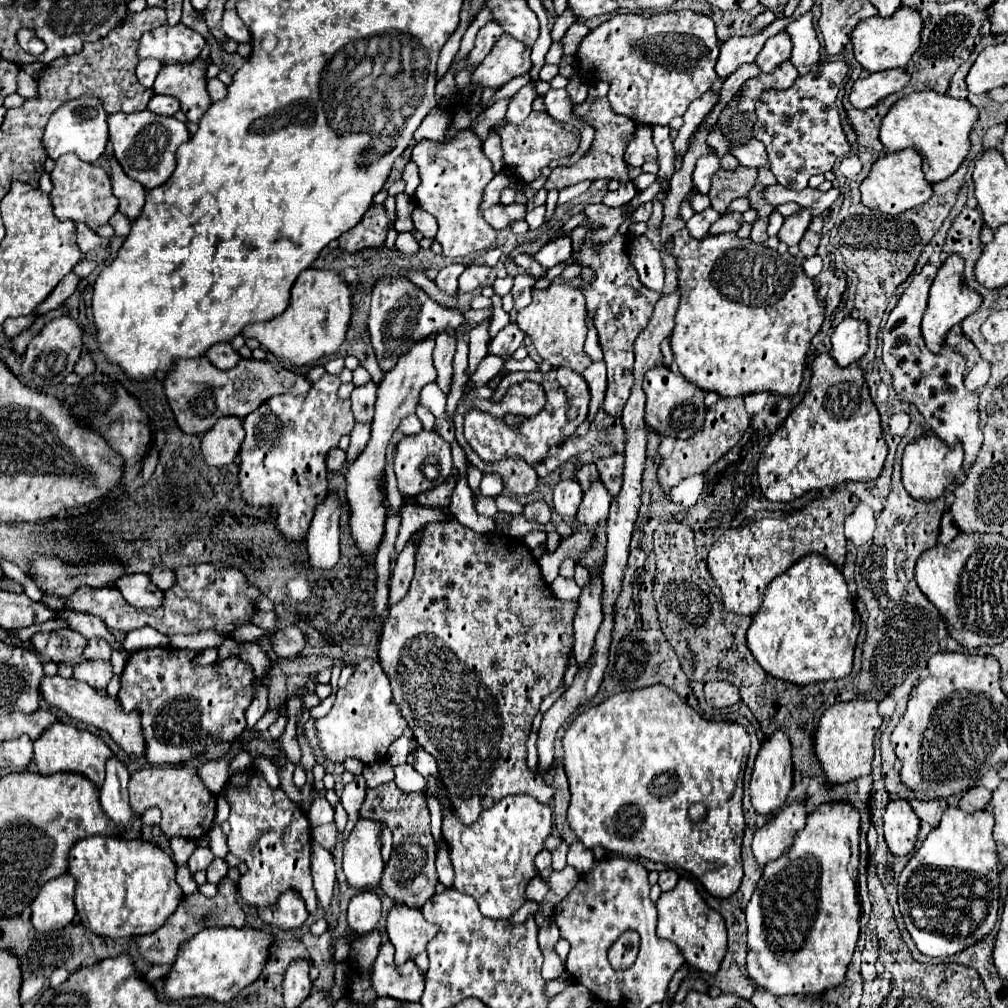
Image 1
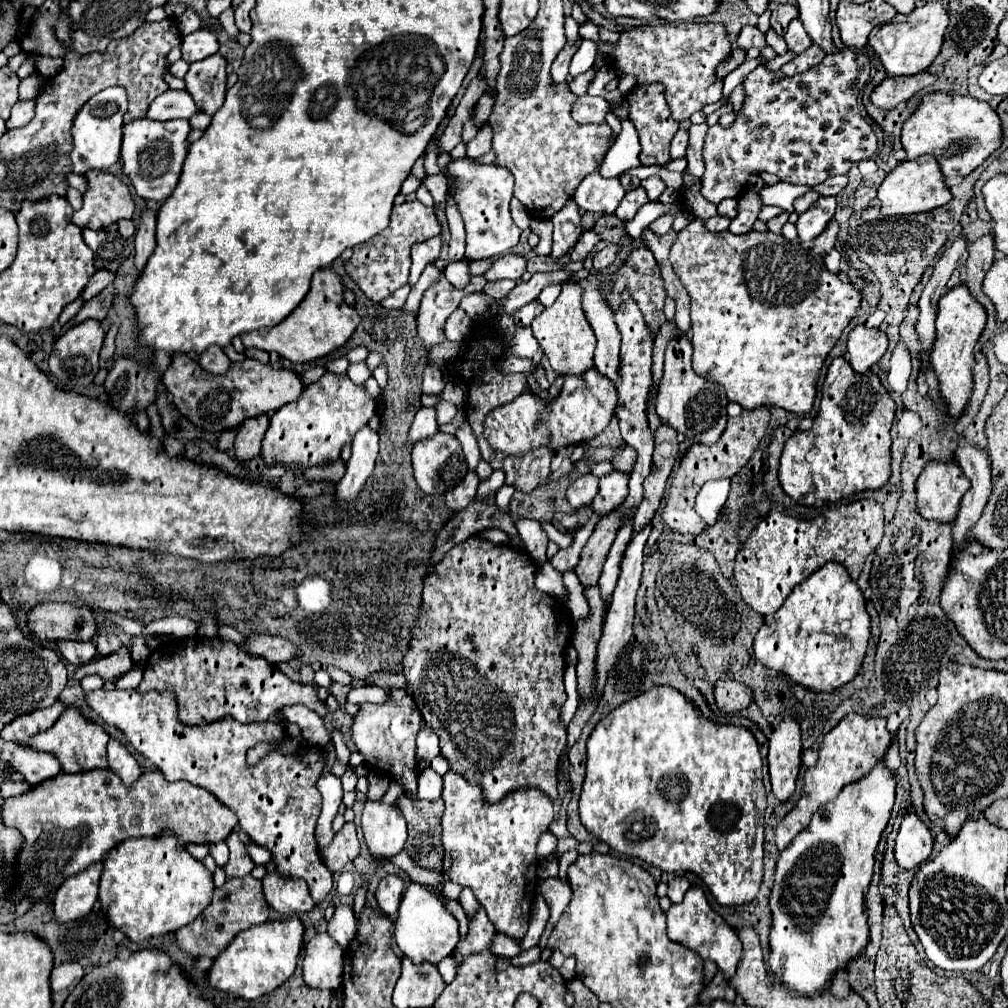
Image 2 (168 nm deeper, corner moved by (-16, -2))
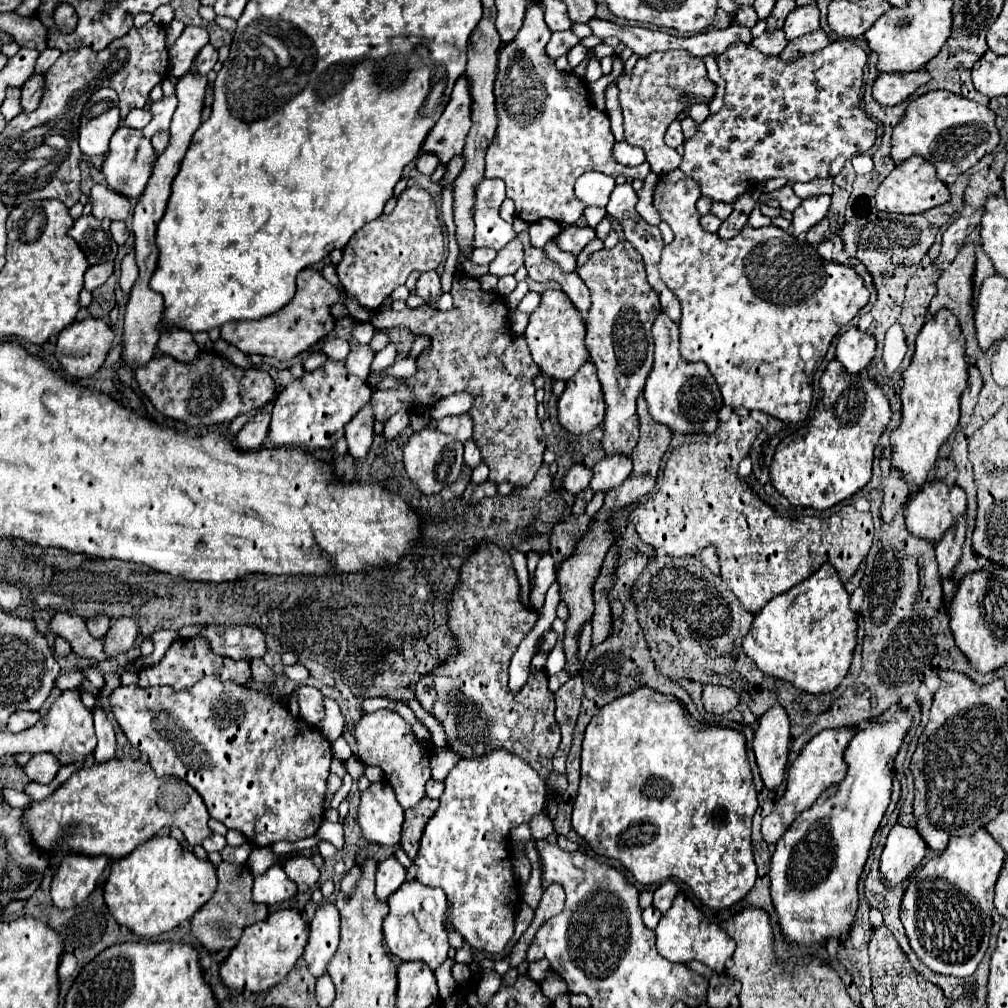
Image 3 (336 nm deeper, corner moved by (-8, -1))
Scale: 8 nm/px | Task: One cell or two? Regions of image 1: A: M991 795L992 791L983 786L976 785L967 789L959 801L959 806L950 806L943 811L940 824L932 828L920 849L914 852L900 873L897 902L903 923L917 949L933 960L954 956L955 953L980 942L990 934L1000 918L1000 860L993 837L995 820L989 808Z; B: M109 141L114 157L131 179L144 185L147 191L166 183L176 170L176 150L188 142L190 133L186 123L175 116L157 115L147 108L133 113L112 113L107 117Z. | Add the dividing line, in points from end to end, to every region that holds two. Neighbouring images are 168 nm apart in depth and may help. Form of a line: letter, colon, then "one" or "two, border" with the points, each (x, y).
A: two, border (958, 808), (965, 812), (988, 808)
B: one

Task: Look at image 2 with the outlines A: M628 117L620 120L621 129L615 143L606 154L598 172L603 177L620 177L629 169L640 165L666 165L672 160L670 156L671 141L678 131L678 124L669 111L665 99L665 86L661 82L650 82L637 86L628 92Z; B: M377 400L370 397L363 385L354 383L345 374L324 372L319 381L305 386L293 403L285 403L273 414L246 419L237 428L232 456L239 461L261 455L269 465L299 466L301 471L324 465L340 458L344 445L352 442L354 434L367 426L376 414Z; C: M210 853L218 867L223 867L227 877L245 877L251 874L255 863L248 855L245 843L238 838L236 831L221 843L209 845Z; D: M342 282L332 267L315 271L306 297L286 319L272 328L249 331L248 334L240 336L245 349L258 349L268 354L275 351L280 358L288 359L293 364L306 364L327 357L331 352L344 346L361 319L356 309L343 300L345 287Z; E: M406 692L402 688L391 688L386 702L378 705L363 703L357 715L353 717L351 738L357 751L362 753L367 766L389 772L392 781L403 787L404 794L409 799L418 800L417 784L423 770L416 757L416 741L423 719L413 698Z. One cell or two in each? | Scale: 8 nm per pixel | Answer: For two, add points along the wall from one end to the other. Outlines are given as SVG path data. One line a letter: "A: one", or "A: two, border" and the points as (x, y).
A: two, border (628, 116), (637, 130), (640, 143), (638, 157), (642, 164)
B: two, border (270, 415), (269, 425), (261, 440), (261, 454)
C: two, border (225, 841), (228, 848), (228, 859), (223, 867)
D: one
E: one

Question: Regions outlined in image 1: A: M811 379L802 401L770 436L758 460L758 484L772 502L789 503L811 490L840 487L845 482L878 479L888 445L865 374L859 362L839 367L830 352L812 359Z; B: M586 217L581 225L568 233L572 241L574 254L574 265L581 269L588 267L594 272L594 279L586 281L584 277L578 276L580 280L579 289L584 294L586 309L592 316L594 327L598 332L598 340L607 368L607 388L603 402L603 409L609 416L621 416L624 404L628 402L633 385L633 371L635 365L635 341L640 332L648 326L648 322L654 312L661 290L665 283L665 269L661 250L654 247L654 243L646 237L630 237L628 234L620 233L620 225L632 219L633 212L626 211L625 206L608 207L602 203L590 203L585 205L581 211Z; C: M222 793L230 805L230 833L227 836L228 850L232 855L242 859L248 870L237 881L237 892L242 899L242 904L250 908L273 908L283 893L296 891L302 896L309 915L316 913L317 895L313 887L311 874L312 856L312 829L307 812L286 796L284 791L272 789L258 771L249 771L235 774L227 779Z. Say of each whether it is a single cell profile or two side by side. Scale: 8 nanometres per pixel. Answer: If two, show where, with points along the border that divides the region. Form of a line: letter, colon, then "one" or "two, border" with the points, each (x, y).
A: one
B: two, border (630, 237), (627, 245), (627, 255), (638, 278), (649, 288), (660, 292)
C: one

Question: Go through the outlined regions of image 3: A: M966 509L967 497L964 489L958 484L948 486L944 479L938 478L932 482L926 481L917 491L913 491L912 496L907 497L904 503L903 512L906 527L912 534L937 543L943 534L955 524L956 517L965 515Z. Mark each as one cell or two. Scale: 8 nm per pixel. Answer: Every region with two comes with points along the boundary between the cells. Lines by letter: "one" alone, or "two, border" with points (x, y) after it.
A: one

